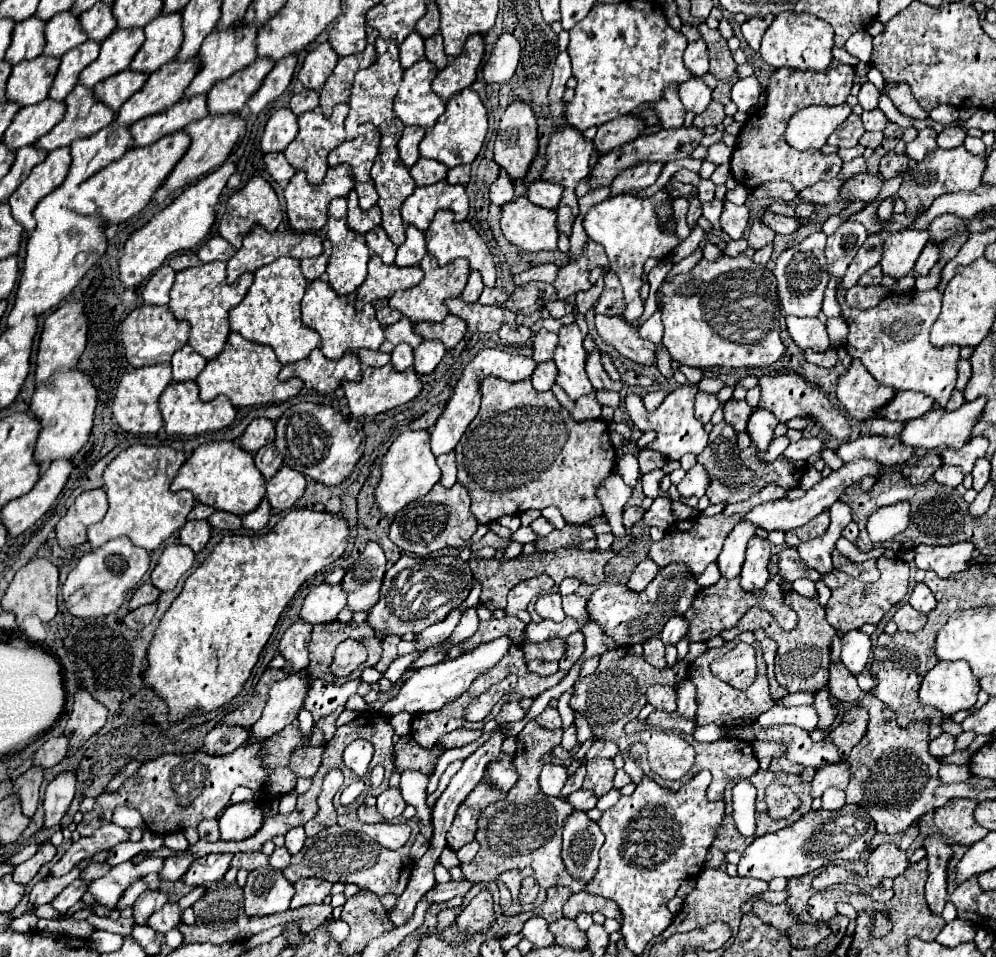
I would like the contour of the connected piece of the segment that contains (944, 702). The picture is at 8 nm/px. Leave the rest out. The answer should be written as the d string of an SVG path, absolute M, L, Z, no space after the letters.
M958 660L958 662L938 662L922 680L920 686L920 702L938 708L944 716L950 716L958 710L970 710L976 704L976 694L980 686L974 674L968 668L968 662Z

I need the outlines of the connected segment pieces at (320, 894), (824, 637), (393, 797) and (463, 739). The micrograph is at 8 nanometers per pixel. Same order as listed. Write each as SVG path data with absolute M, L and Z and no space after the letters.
M306 878L306 880L298 880L294 888L296 888L296 894L292 898L290 908L300 908L308 904L320 904L330 894L332 884L320 878Z
M792 592L792 596L788 596L788 602L792 598L792 606L798 608L798 626L792 632L784 632L776 620L772 616L768 616L770 612L764 612L760 608L754 608L746 614L746 618L732 628L732 634L738 636L740 632L753 632L762 629L770 638L774 638L778 642L778 656L776 656L776 680L780 682L780 686L784 686L788 692L816 692L820 688L824 688L828 684L828 666L830 666L830 644L832 640L838 636L838 632L826 622L824 616L824 606L818 602L818 596L814 598L806 598L800 596L798 592Z
M388 788L388 790L384 790L384 792L378 796L376 808L378 808L378 812L380 812L386 820L390 820L390 818L400 816L400 814L404 812L406 802L404 802L404 798L402 798L402 794L400 794L398 788Z
M460 728L460 730L454 730L450 734L444 734L438 742L442 746L446 746L446 749L460 748L478 740L480 736L482 736L482 730L464 730L464 728Z

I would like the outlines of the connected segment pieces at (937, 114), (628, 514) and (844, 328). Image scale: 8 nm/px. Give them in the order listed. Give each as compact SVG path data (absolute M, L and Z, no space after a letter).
M940 105L930 112L930 118L942 124L948 124L959 118L959 109L954 106Z
M630 506L630 508L626 508L626 510L624 510L624 526L626 526L626 528L632 528L632 526L642 518L642 514L644 514L644 508L640 508L640 506Z
M830 318L826 322L828 326L828 336L834 348L840 348L846 344L846 336L848 336L848 324L842 318Z

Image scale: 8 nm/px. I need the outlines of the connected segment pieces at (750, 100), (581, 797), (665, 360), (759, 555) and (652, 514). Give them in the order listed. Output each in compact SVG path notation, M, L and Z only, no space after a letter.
M754 76L740 78L732 86L732 102L738 106L740 112L748 112L748 110L752 110L756 106L760 92L762 92L762 88L760 88L760 84L758 84L758 80Z
M576 790L576 792L572 792L566 800L572 804L572 808L584 810L584 812L586 812L586 810L592 810L592 808L596 806L596 802L598 802L596 794L590 792L590 790Z
M660 342L660 344L656 344L656 368L662 372L662 376L666 376L666 378L672 378L672 374L674 374L674 370L672 370L672 366L670 366L670 354L668 354L668 348Z
M752 536L746 550L746 560L740 574L740 586L746 592L764 588L768 582L768 562L772 558L770 542L760 536Z
M664 496L656 498L656 500L652 502L652 506L646 510L642 522L644 522L646 526L656 526L656 528L660 528L660 530L666 530L666 528L674 522L672 512L670 512L670 500L664 498Z

